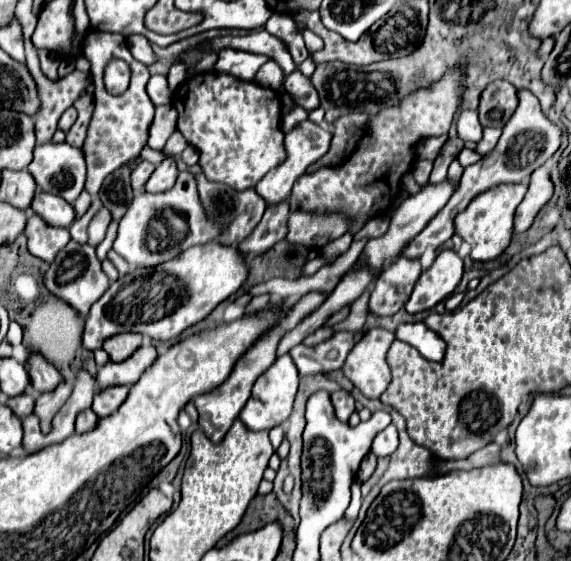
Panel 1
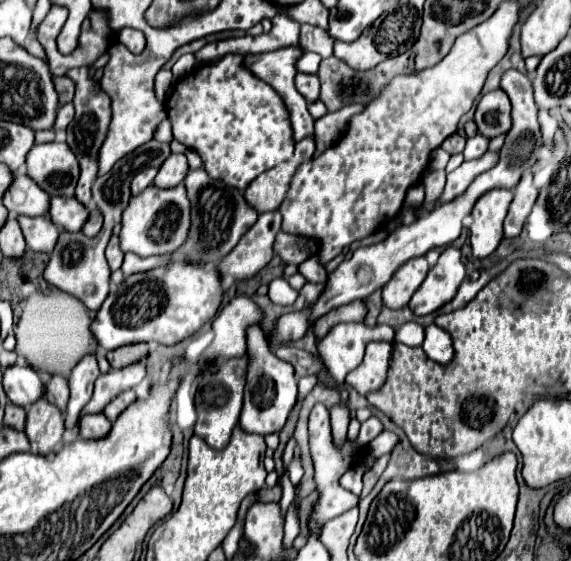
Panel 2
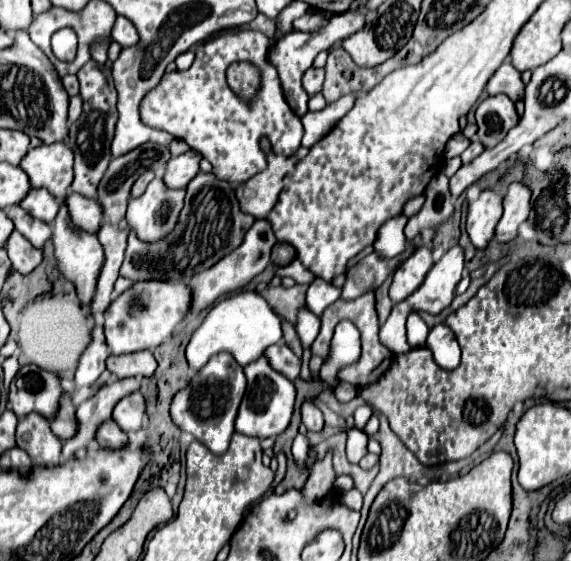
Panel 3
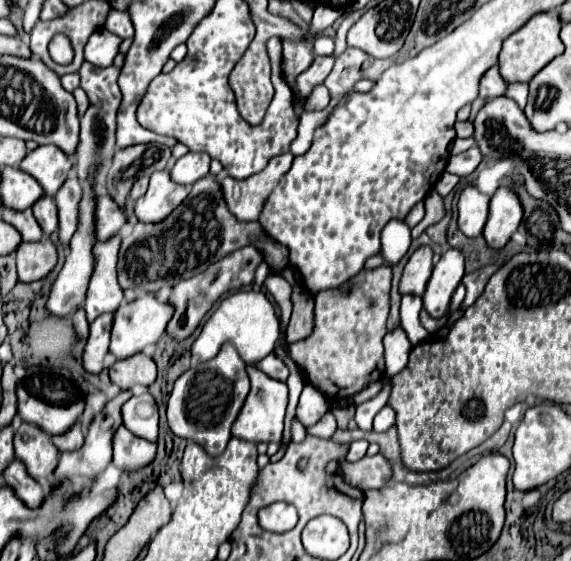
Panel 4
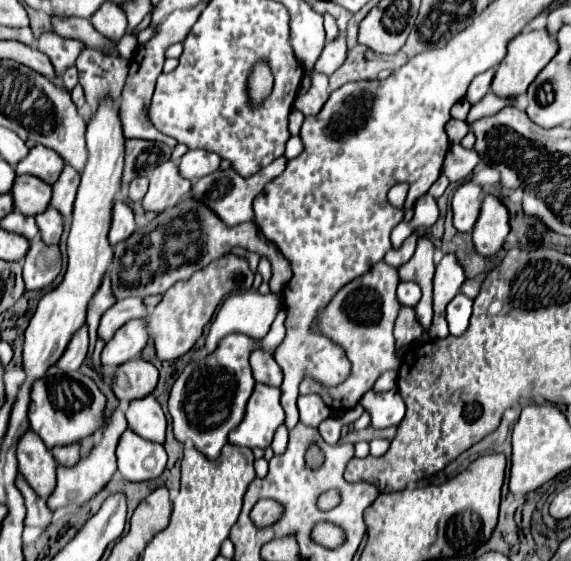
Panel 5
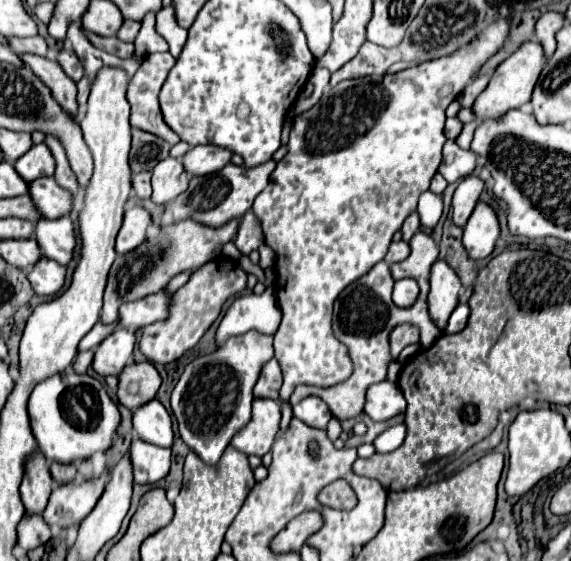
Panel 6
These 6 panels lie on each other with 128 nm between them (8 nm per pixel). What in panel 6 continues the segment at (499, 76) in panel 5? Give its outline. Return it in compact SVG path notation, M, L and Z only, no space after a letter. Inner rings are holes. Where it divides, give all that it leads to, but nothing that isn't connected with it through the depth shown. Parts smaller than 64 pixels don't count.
M524 42L512 56L508 56L494 72L488 88L478 96L476 104L474 104L474 114L480 118L480 120L486 120L486 118L500 118L502 114L506 114L508 110L512 108L520 108L522 104L526 104L532 96L532 90L534 90L534 84L542 72L546 64L546 56L544 56L544 50L540 48L540 42Z

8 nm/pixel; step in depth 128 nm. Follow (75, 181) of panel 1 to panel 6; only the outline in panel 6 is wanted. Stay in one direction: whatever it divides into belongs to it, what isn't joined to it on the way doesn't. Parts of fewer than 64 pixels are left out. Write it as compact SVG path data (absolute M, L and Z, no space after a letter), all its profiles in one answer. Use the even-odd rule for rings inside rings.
M42 142L32 146L20 160L16 160L14 168L26 182L32 182L40 176L52 176L54 156L48 152L48 146Z

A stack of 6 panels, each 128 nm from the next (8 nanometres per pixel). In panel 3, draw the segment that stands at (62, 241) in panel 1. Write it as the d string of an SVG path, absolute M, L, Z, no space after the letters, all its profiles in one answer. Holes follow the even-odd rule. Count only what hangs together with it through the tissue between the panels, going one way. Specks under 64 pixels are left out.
M20 206L10 208L8 210L8 218L14 222L14 228L32 242L32 246L42 248L46 244L46 240L50 240L52 236L52 226L44 224L42 220L36 220L32 216L28 216Z

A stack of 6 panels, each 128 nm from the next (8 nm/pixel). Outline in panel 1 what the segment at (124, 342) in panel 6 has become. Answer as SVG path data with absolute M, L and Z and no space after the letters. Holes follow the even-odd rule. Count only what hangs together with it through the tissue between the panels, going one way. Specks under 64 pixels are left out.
M220 242L198 244L180 256L154 266L136 268L118 278L104 296L90 308L84 324L82 346L86 350L102 348L108 336L120 332L142 332L152 340L176 338L188 326L204 320L222 300L232 296L248 278L248 262L236 248L224 248Z

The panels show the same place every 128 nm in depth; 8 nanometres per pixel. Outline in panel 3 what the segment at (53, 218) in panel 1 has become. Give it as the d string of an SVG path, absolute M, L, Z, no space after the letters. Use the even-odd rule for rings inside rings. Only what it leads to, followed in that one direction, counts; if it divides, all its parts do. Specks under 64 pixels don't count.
M70 194L66 198L66 206L70 220L76 228L82 228L84 232L92 232L92 234L98 232L102 220L102 208L96 200L90 200L80 194Z

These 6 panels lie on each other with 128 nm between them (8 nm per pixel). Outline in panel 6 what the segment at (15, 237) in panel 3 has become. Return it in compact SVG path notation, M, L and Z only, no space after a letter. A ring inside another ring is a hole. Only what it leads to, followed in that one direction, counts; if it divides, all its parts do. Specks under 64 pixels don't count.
M42 256L36 266L30 268L28 280L38 296L54 296L64 286L64 266L56 264L56 260L48 260Z

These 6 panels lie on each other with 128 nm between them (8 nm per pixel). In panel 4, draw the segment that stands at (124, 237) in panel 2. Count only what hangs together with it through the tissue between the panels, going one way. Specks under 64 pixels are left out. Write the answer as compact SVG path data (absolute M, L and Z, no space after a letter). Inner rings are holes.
M168 170L154 172L148 192L134 204L134 214L144 224L158 224L158 220L164 220L188 196L188 192L188 186L172 182Z

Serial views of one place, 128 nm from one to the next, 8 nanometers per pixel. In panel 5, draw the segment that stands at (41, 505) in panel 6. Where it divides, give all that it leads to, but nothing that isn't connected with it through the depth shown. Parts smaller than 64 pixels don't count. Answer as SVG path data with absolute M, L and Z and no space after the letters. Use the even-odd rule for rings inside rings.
M28 430L16 450L18 470L24 474L28 484L40 498L48 498L56 484L56 460L46 444L36 436L36 432Z

